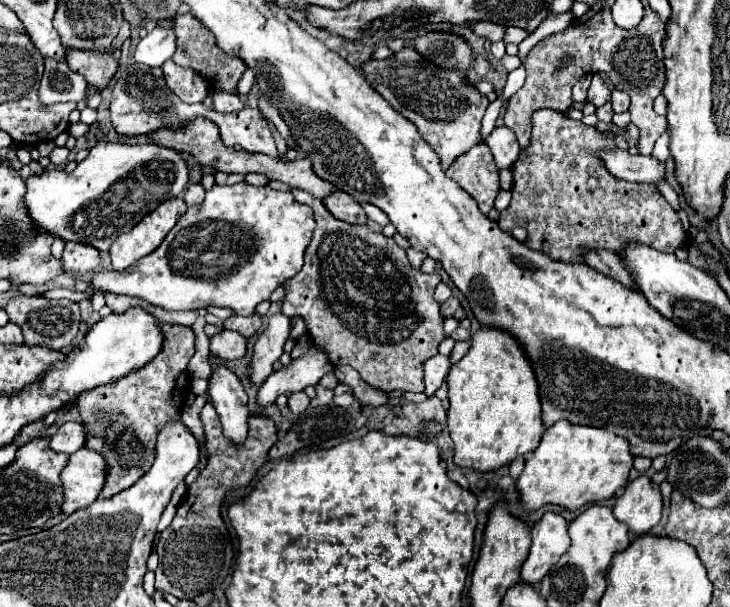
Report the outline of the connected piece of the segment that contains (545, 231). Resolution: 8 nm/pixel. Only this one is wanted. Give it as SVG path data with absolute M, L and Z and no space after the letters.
M532 117L532 137L528 149L522 149L516 165L512 165L514 185L512 203L500 213L498 225L504 231L524 227L528 231L526 245L536 251L548 253L558 261L584 261L582 249L608 249L618 253L626 241L652 245L658 251L674 253L680 245L688 245L678 211L656 191L654 185L628 183L612 177L596 159L598 149L614 149L614 139L604 139L594 127L586 127L570 117Z

